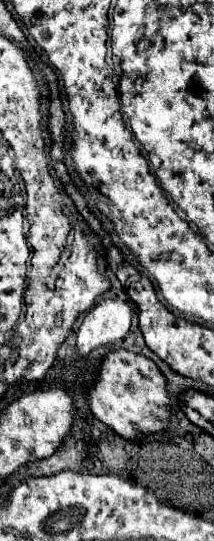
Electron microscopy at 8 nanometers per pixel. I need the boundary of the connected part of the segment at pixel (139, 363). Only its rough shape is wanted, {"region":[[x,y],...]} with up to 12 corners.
{"region":[[129,350],[105,356],[89,392],[97,420],[127,440],[163,432],[167,378]]}

